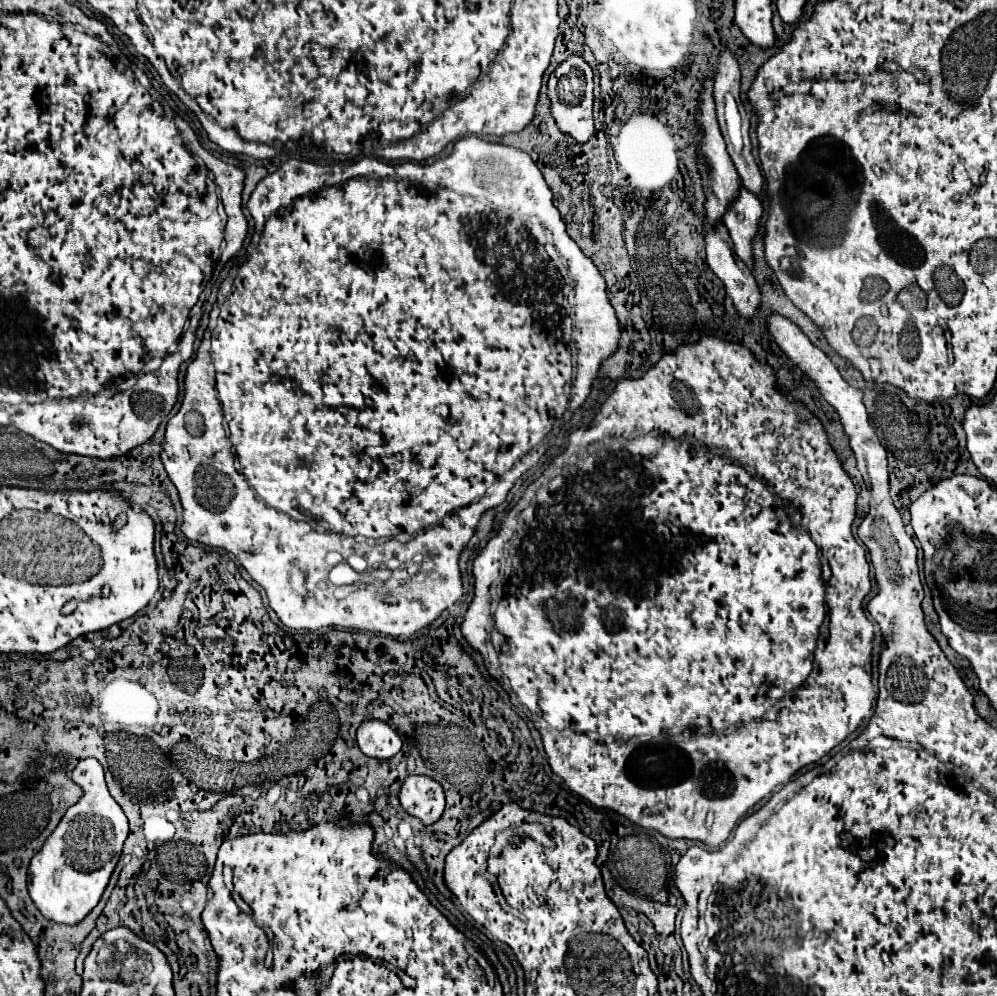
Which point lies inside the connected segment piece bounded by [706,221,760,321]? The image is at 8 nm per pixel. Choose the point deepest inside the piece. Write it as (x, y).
(741, 287)

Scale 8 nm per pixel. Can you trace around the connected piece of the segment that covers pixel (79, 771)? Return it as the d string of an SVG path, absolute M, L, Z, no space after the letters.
M92 757L78 761L72 781L82 787L84 795L66 811L56 831L32 857L28 871L28 893L36 909L62 925L80 923L98 905L128 837L128 819L108 793L102 765Z

